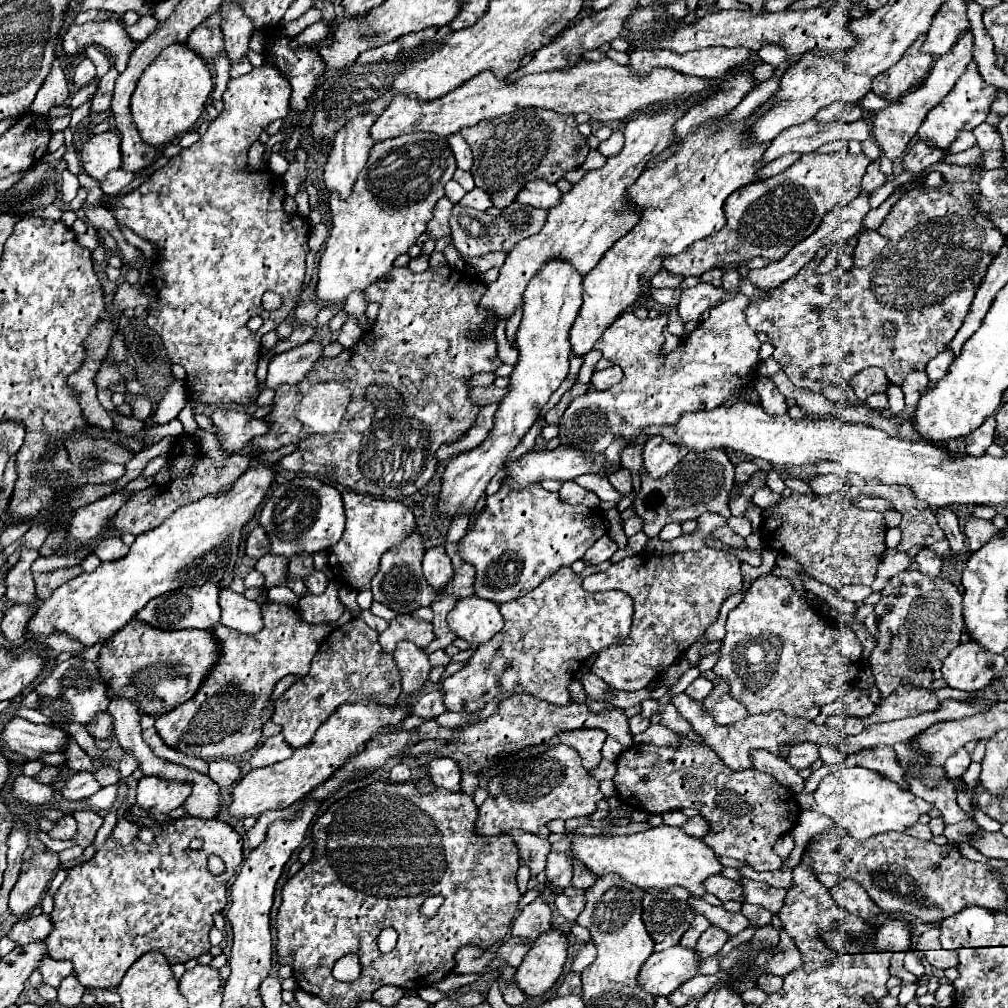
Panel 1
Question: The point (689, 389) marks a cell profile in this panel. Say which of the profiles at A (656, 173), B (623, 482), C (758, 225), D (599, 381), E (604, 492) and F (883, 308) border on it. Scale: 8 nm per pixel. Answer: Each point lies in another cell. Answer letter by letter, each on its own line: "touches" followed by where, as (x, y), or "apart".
A: touches (608, 328)
B: touches (614, 473)
C: apart
D: touches (613, 385)
E: touches (599, 476)
F: touches (746, 320)

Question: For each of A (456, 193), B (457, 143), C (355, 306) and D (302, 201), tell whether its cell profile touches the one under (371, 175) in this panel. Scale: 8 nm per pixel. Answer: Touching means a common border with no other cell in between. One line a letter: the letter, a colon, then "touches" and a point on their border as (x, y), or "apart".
A: touches (446, 184)
B: touches (451, 152)
C: touches (349, 295)
D: apart

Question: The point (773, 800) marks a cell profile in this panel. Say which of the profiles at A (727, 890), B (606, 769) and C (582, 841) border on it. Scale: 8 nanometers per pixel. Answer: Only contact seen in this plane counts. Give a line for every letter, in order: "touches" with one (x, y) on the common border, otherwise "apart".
A: apart
B: touches (616, 771)
C: touches (710, 847)

